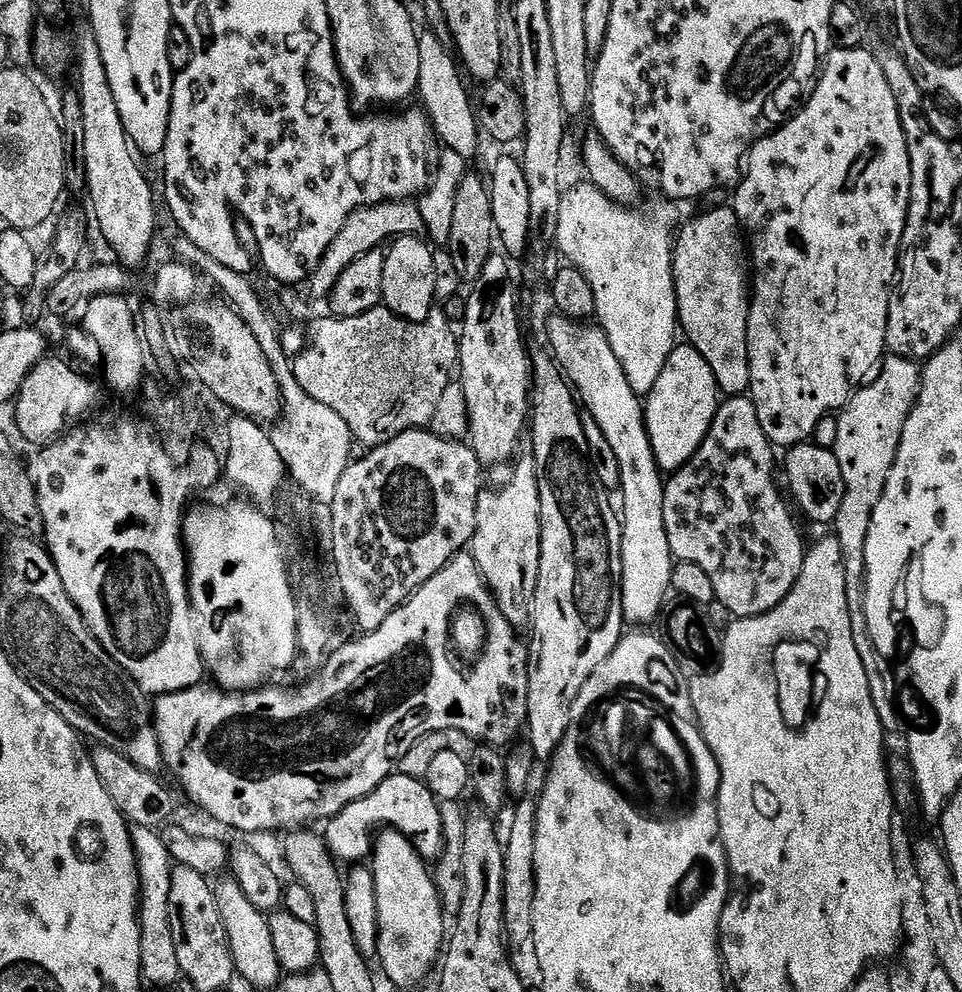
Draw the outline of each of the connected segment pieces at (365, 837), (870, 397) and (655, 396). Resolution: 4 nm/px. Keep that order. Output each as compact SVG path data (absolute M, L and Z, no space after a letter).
M401 774L387 776L374 791L366 794L366 798L346 806L337 816L333 816L331 820L327 821L326 843L328 850L337 861L345 860L348 866L352 866L357 862L367 861L373 855L374 837L377 833L383 829L396 829L411 840L417 853L425 862L439 861L446 852L446 848L444 848L444 816L440 813L440 808L442 808L441 801L431 792L423 779Z
M889 355L883 361L875 379L868 382L873 384L865 383L863 385L865 388L861 392L859 389L844 405L838 416L840 421L836 424L836 444L834 443L838 466L842 466L844 479L844 501L842 510L838 510L838 518L834 521L834 535L843 550L854 646L858 646L858 658L862 658L862 666L868 675L870 694L874 698L874 710L878 710L878 718L885 733L888 734L901 731L898 726L900 719L897 709L898 688L896 684L892 685L891 678L884 673L885 657L876 651L876 645L868 635L868 623L864 613L866 534L870 530L870 518L882 498L888 475L896 461L902 430L910 418L916 399L920 396L921 375L921 365L915 359Z
M682 342L672 349L654 390L645 403L645 420L656 464L661 471L679 471L708 436L709 428L720 405L719 384L702 354L692 345Z

